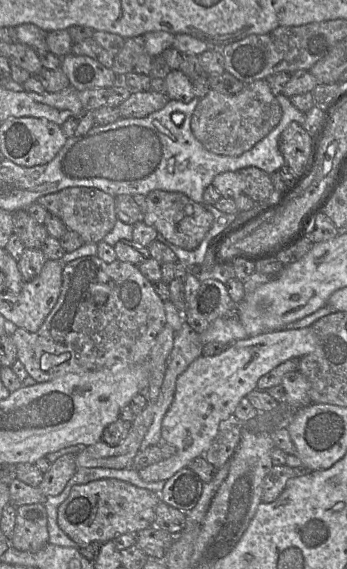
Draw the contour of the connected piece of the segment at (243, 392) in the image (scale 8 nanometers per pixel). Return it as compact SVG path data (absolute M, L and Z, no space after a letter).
M309 326L299 329L280 329L251 336L233 342L218 355L201 355L196 358L177 378L174 400L162 421L162 442L173 445L176 448L176 454L138 470L141 479L146 482L167 481L176 472L188 467L194 459L204 456L218 433L220 422L234 414L241 399L257 389L257 382L261 376L290 358L301 358L313 352L316 347L317 335Z

